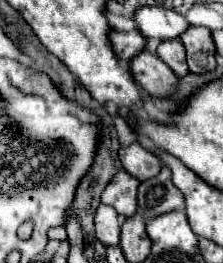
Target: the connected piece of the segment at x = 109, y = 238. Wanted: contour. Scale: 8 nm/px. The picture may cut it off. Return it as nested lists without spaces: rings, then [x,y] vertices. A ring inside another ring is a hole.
[[[100,205],[96,211],[96,239],[102,245],[118,245],[120,243],[120,223],[114,207]]]

